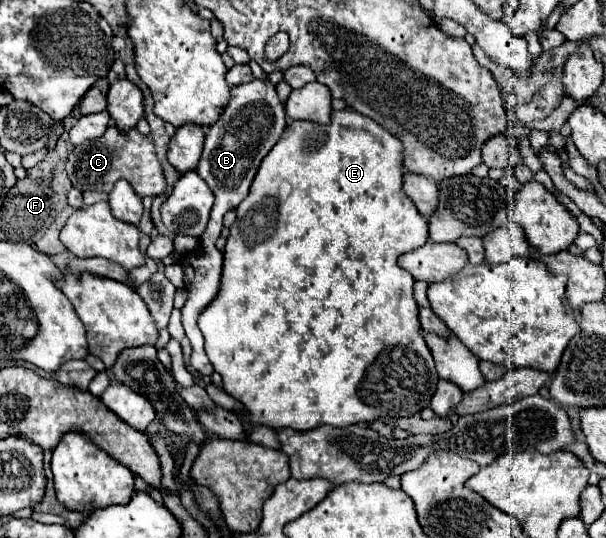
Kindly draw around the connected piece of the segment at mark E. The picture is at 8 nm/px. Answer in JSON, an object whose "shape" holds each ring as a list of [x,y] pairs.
{"shape":[[[343,108],[343,110],[333,110],[333,120],[331,124],[321,125],[313,124],[313,122],[303,120],[293,120],[287,130],[283,132],[283,136],[279,138],[279,142],[271,148],[271,154],[267,154],[267,158],[263,160],[263,166],[259,166],[257,174],[255,174],[255,180],[251,184],[251,190],[247,194],[247,198],[239,204],[237,208],[237,220],[233,222],[231,226],[231,236],[227,238],[227,246],[225,246],[225,252],[223,252],[223,258],[225,258],[225,264],[223,264],[223,286],[219,290],[219,298],[215,298],[215,302],[211,306],[207,306],[207,310],[203,310],[203,314],[199,316],[199,328],[205,336],[205,352],[213,364],[213,368],[223,376],[223,390],[233,396],[235,400],[239,400],[245,410],[247,410],[247,418],[239,416],[241,422],[247,426],[247,424],[265,424],[265,426],[291,426],[293,430],[309,430],[309,428],[315,428],[315,426],[321,426],[321,424],[327,424],[327,426],[337,426],[337,428],[343,428],[343,426],[351,426],[351,424],[361,424],[361,422],[371,422],[371,420],[387,420],[387,418],[399,418],[399,416],[413,416],[413,414],[419,414],[423,408],[429,406],[429,400],[431,396],[435,394],[435,386],[439,382],[437,378],[437,372],[435,372],[435,366],[433,366],[433,356],[431,356],[431,350],[421,334],[421,324],[419,324],[419,310],[417,310],[417,302],[413,298],[413,276],[405,270],[401,270],[397,266],[397,258],[413,248],[419,248],[427,242],[429,238],[429,224],[427,220],[415,210],[415,204],[411,202],[411,198],[403,192],[403,144],[399,140],[395,140],[395,136],[387,134],[387,130],[383,130],[383,126],[377,126],[371,118],[351,110],[351,108]]]}

